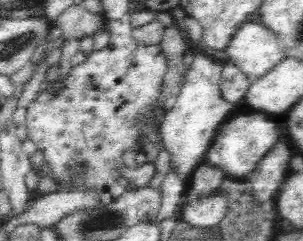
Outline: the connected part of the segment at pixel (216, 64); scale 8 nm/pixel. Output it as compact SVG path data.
M197 53L188 65L174 106L163 110L157 126L163 149L169 155L169 169L184 183L188 182L196 167L204 163L218 128L230 118L228 113L232 111L232 105L226 103L219 92L222 65L218 60Z

